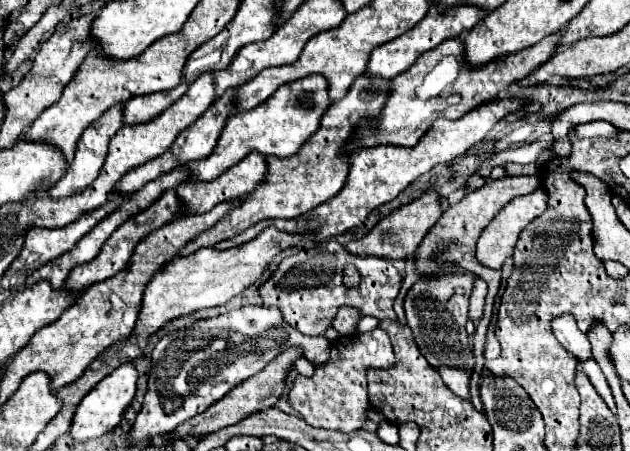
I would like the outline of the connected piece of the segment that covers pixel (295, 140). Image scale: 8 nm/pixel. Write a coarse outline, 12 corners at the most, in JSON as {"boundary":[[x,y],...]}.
{"boundary":[[322,76],[280,86],[228,118],[186,184],[216,180],[254,150],[296,154],[332,102]]}

